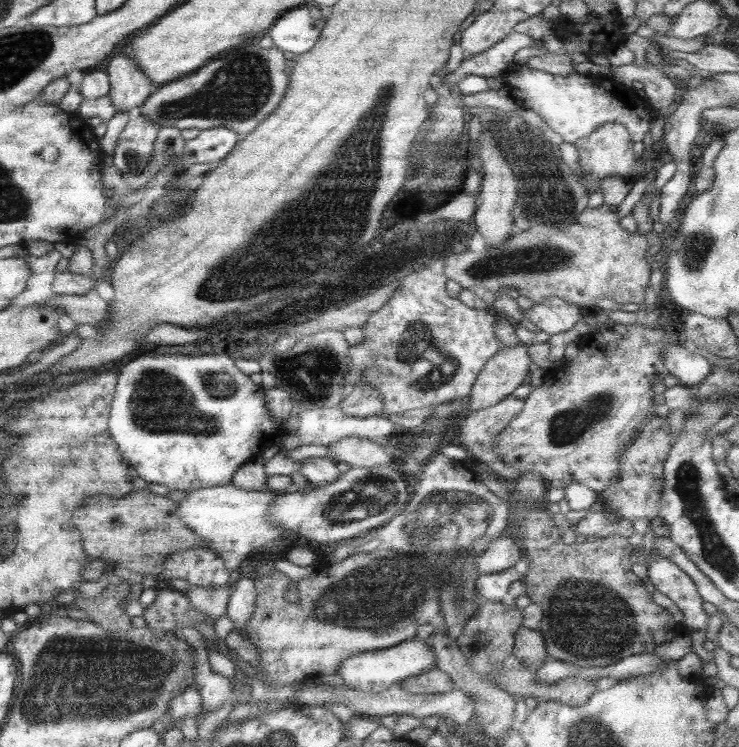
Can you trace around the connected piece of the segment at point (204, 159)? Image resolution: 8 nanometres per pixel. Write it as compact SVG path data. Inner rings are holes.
M209 128L199 131L195 138L185 142L182 157L183 165L208 164L210 169L224 158L230 151L239 136L227 128Z

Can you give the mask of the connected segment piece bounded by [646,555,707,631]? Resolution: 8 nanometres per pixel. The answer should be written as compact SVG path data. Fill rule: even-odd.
M659 555L649 559L646 572L654 589L667 596L683 613L682 624L687 630L705 629L707 616L701 608L703 600L697 596L697 588L689 576Z

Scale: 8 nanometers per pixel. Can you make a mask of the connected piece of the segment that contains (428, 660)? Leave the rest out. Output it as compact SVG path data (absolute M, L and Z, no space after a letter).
M413 638L389 648L349 656L339 662L336 673L347 687L368 694L376 694L407 678L418 676L432 666L434 666L434 654L429 642L417 641Z

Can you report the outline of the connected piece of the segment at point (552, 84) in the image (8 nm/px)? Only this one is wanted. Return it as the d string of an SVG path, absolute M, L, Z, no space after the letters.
M523 65L508 69L501 76L501 80L519 107L533 110L540 117L541 126L551 128L561 137L563 143L571 145L605 123L623 125L631 141L641 140L645 133L650 132L651 113L654 110L649 107L642 94L631 86L622 87L616 84L611 78L580 74L576 71L557 76L543 70L525 68Z

